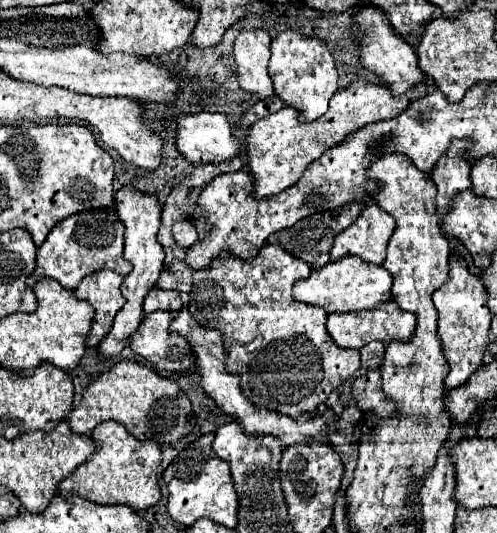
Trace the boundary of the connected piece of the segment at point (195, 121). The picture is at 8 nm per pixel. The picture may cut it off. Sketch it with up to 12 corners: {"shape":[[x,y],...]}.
{"shape":[[181,114],[175,146],[191,164],[235,158],[225,114]]}

